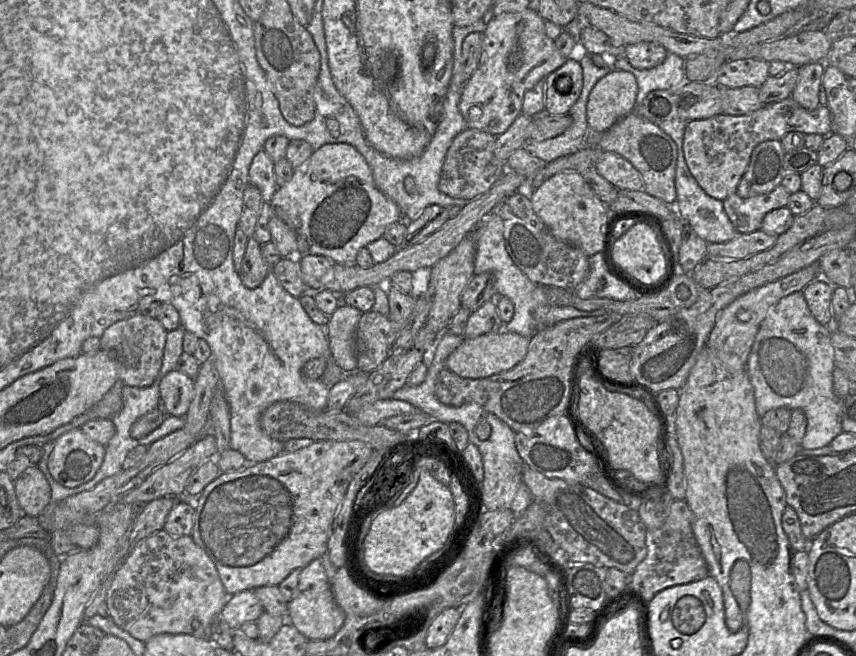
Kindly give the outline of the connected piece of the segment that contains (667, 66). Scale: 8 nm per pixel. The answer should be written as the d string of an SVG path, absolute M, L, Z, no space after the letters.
M668 52L660 65L650 69L637 69L621 56L615 58L614 70L628 71L635 76L638 86L636 97L636 107L638 107L652 91L682 86L687 81L685 61L684 58Z

